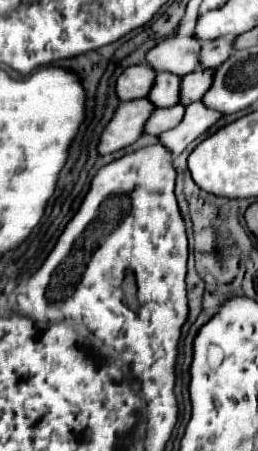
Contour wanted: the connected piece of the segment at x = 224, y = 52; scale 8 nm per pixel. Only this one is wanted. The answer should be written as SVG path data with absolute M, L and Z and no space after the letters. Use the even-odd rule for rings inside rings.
M214 39L214 41L204 41L200 49L200 67L202 69L216 69L222 65L232 53L232 39Z

